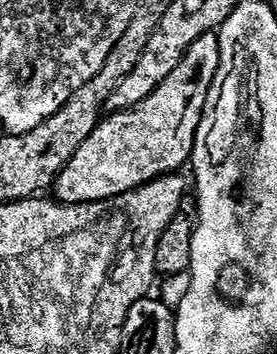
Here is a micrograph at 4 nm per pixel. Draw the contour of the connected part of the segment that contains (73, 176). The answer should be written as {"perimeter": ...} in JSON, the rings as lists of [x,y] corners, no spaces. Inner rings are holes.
{"perimeter":[[[190,56],[190,60],[183,57],[183,60],[186,61],[186,64],[181,64],[182,68],[176,66],[174,70],[160,82],[158,88],[154,93],[149,94],[148,98],[144,98],[142,102],[138,105],[134,105],[131,108],[124,109],[121,112],[111,112],[109,114],[103,115],[102,118],[98,121],[98,125],[92,130],[92,134],[88,139],[78,147],[76,152],[72,154],[70,161],[62,170],[60,170],[57,177],[55,177],[52,183],[52,192],[56,197],[56,200],[61,204],[80,204],[80,203],[99,203],[101,200],[113,200],[115,201],[118,196],[123,196],[126,192],[131,192],[137,188],[144,187],[148,182],[153,180],[159,180],[162,176],[169,176],[171,174],[177,173],[178,168],[182,168],[191,163],[193,154],[194,154],[194,138],[198,134],[198,127],[202,121],[202,114],[198,110],[198,60],[194,60],[194,56]]]}

